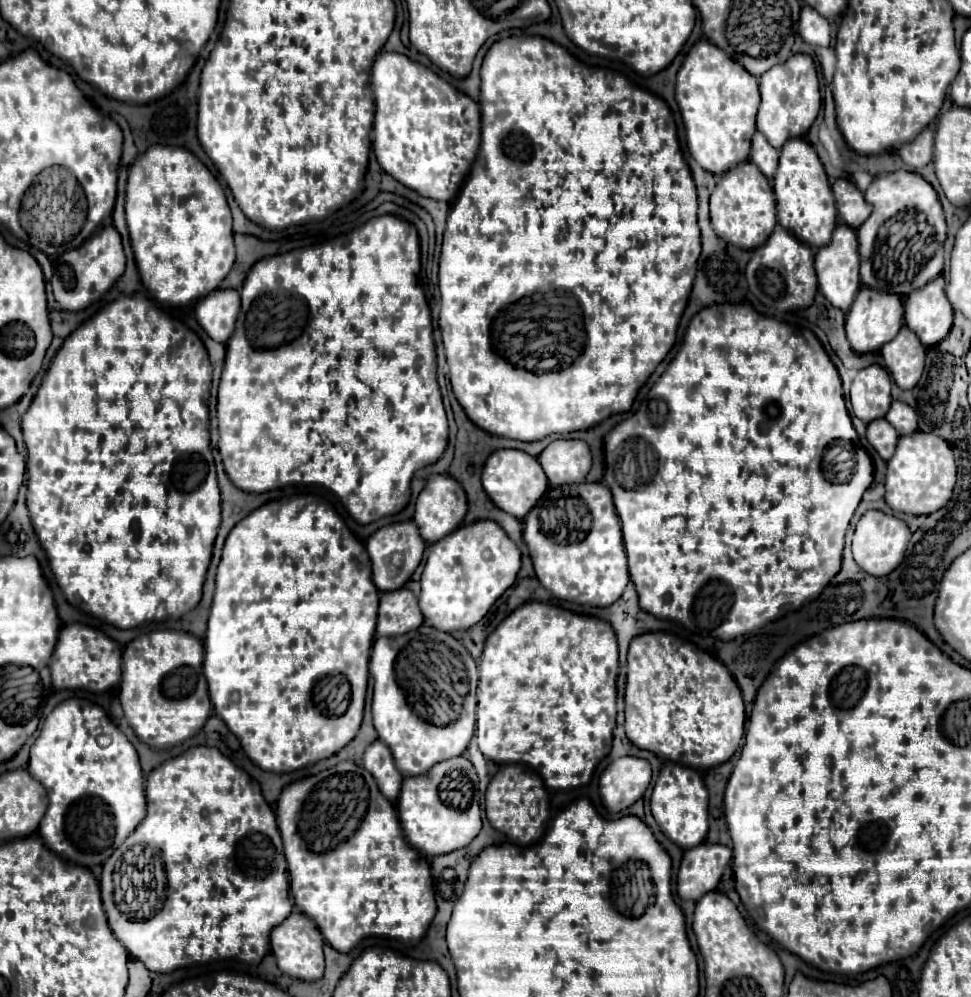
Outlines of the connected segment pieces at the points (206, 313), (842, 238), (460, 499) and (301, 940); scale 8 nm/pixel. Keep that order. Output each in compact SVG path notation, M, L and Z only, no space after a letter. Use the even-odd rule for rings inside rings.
M216 289L196 305L198 323L218 343L226 343L230 339L238 313L240 293L234 289Z
M840 223L834 229L832 241L826 247L820 247L816 253L816 275L818 275L818 283L822 283L820 291L824 293L824 297L838 309L842 309L844 313L850 309L856 293L860 291L860 275L858 275L858 267L860 267L860 255L858 255L858 239L856 239L856 231L844 223Z
M432 475L418 495L414 521L426 543L436 543L458 529L466 515L466 493L448 475Z
M294 911L278 927L274 927L274 931L270 935L270 947L272 947L272 953L276 957L278 969L282 973L296 977L296 979L302 979L302 981L316 981L322 977L322 973L324 973L324 953L322 953L324 937L318 931L316 923L310 917L306 917L304 913Z

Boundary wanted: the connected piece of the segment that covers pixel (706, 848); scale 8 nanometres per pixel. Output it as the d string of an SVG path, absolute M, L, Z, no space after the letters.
M700 843L684 851L678 871L678 895L698 901L720 883L724 867L732 861L732 849L718 843Z

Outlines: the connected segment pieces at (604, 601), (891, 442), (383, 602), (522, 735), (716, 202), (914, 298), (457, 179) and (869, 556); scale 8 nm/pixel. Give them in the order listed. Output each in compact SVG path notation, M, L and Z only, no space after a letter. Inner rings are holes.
M580 483L576 485L576 491L580 493L580 499L588 505L592 515L590 531L582 541L560 545L554 539L546 537L538 529L538 513L540 513L538 507L534 507L524 519L524 541L528 545L536 577L548 591L552 591L556 599L574 601L574 603L592 605L592 607L608 607L622 595L624 587L630 581L620 519L612 503L612 493L606 485Z
M876 419L874 423L868 423L866 437L884 461L888 461L894 455L894 449L898 443L898 433L886 419Z
M396 589L380 595L380 609L378 609L378 623L376 633L394 637L420 627L424 621L418 599L410 589Z
M528 601L528 603L524 603L524 605L520 605L516 611L512 611L490 635L488 635L488 639L486 639L486 645L484 645L484 653L482 653L482 659L480 659L480 665L478 665L478 671L480 671L480 683L478 683L478 721L476 721L476 739L478 739L478 747L480 747L480 751L482 751L482 755L486 755L486 759L490 759L490 761L494 761L494 763L526 763L526 765L530 765L530 767L534 767L536 771L538 771L538 775L542 775L542 779L544 779L544 783L546 783L546 787L550 787L550 789L574 789L574 787L580 787L580 785L586 785L588 781L590 781L590 777L592 777L592 771L594 771L594 767L598 765L598 761L604 757L604 755L608 755L608 751L610 751L610 745L612 745L612 729L614 729L614 723L616 723L617 716L617 698L620 693L626 695L626 679L628 679L628 653L627 653L627 664L622 667L619 663L618 670L618 662L619 662L619 649L618 643L616 640L616 635L614 635L614 631L612 631L612 627L610 627L610 623L606 623L606 621L600 621L600 619L590 619L590 617L584 617L584 615L578 615L578 613L572 613L572 611L566 611L566 609L562 609L562 607L558 607L556 605L550 605L550 603L540 603L540 601ZM619 675L623 675L625 677L624 683L625 687L617 687L617 679Z
M744 161L722 175L710 197L710 219L716 235L740 249L756 249L766 243L776 225L776 199L770 181L752 161Z
M936 277L926 287L906 297L906 325L918 335L922 345L938 345L952 327L952 307L944 293L944 279Z
M378 53L370 85L376 99L372 147L380 167L420 195L436 201L454 199L480 147L480 105L400 53Z
M866 511L858 521L852 537L852 555L854 555L854 561L866 573L874 577L886 577L898 567L898 563L902 563L908 541L910 541L910 529L902 519L894 515L886 515L882 511Z

